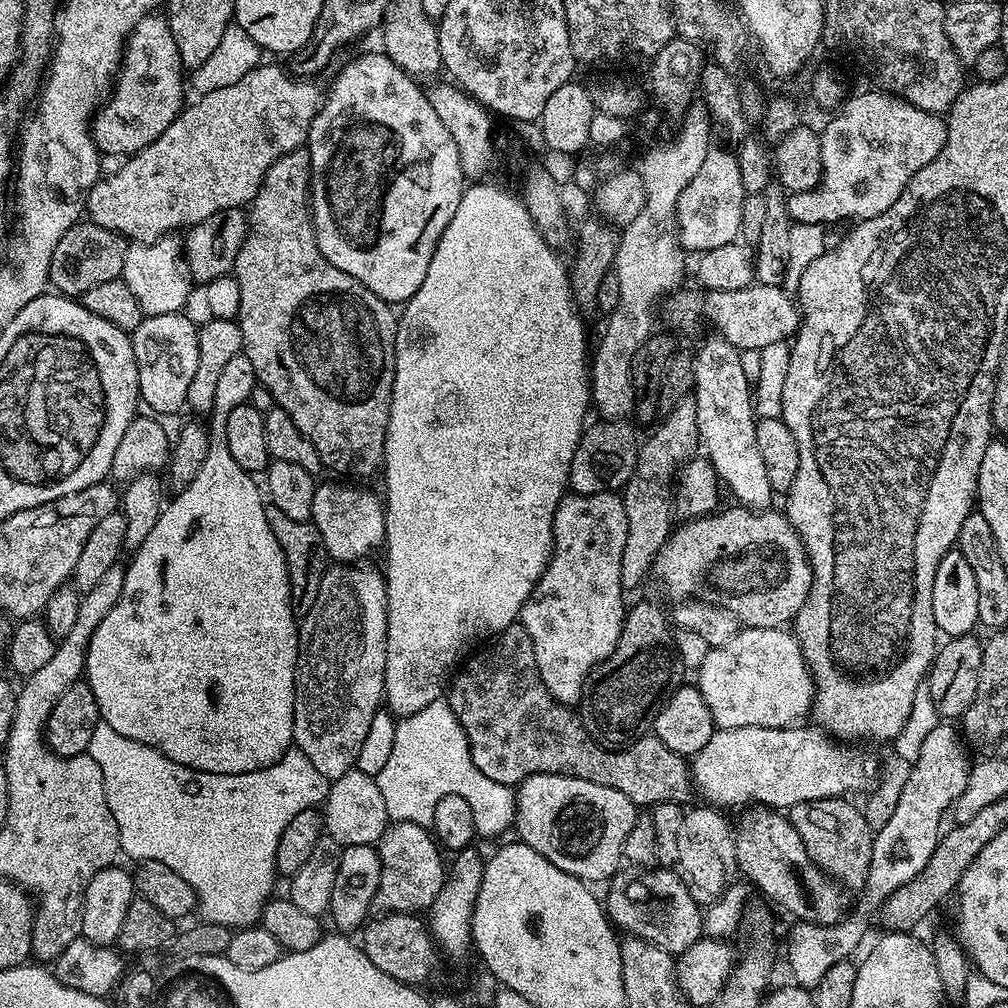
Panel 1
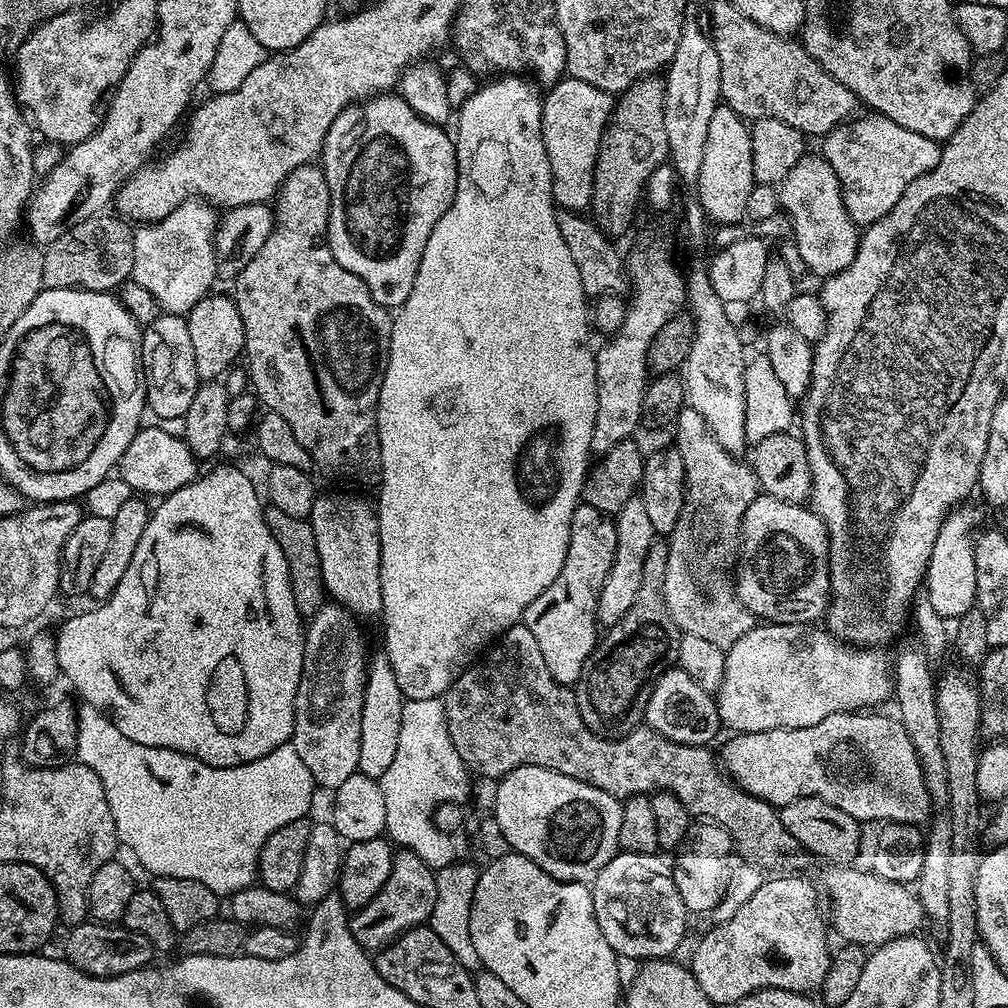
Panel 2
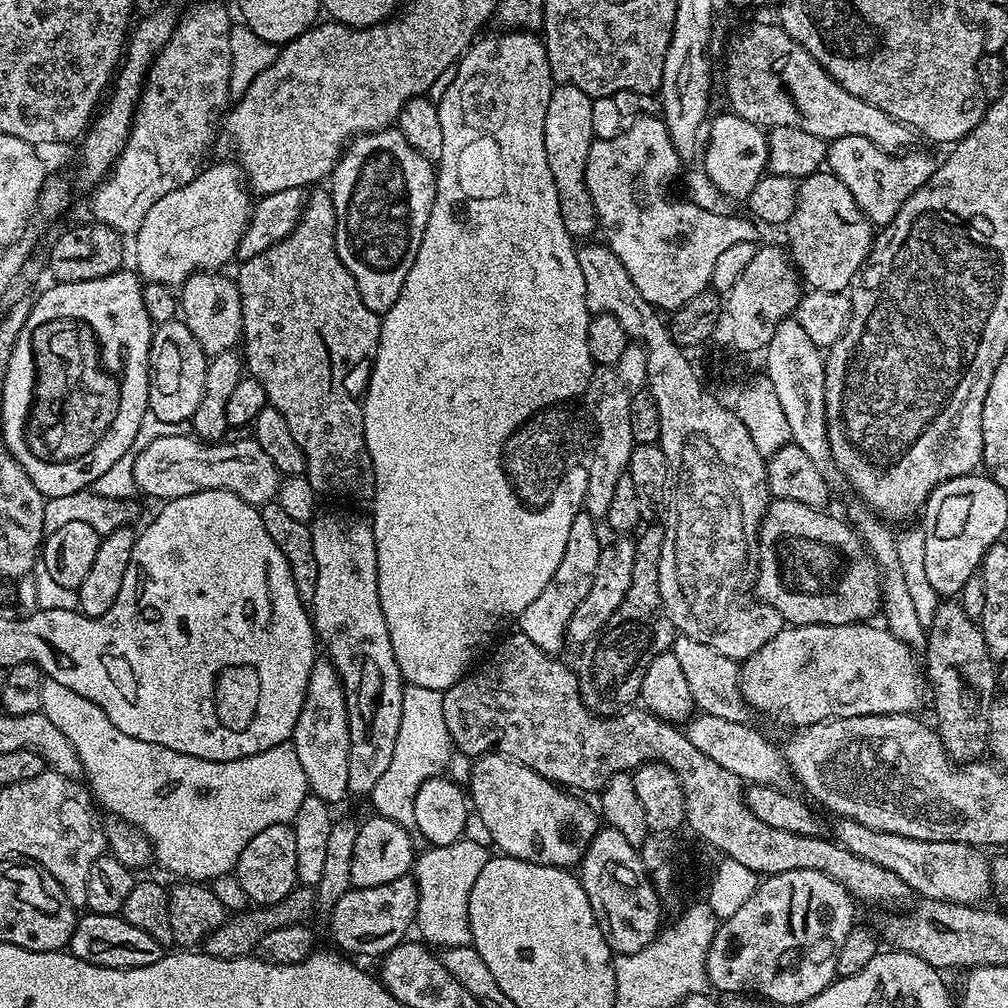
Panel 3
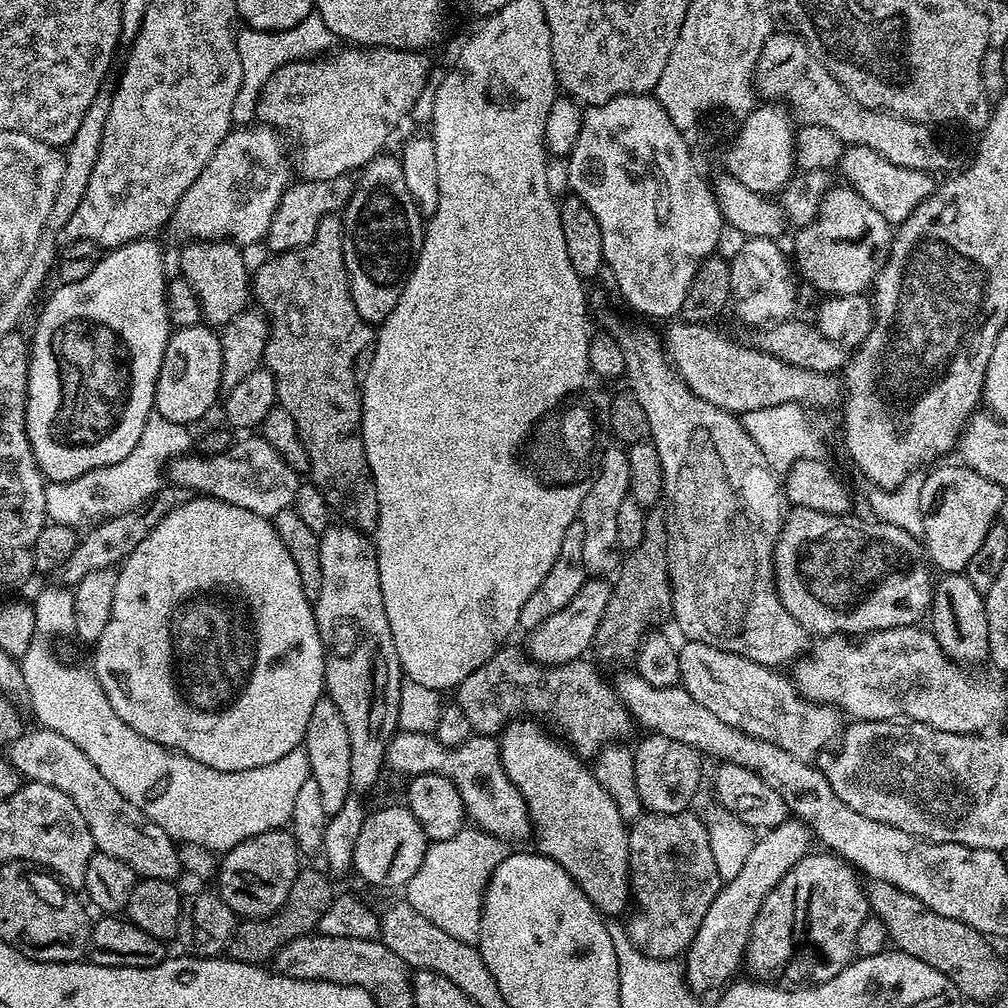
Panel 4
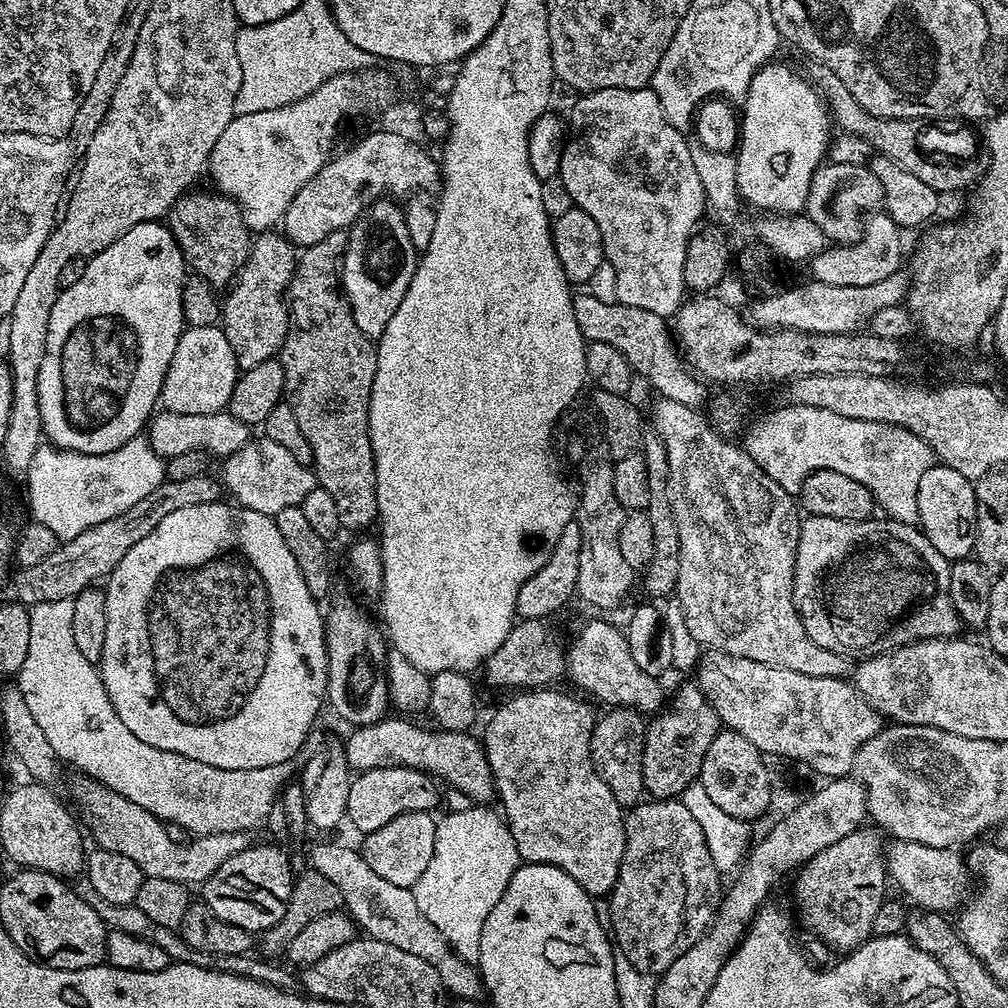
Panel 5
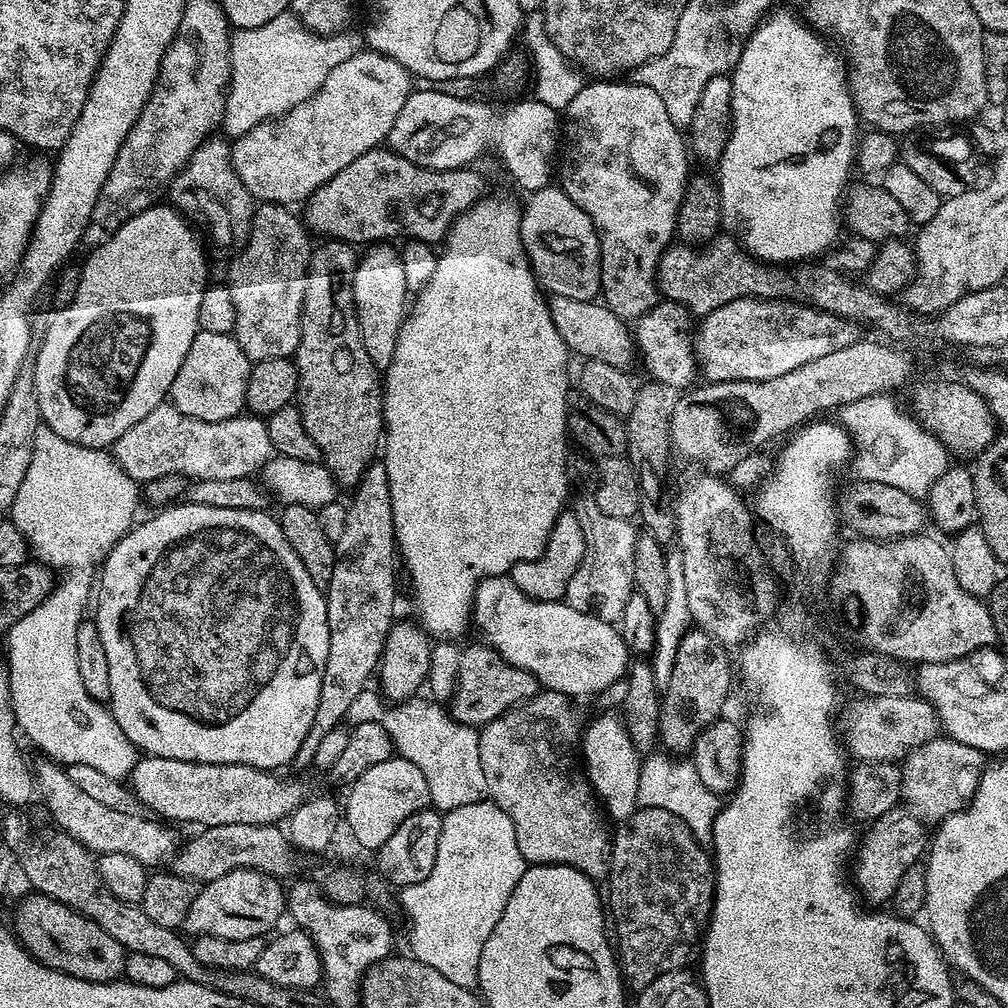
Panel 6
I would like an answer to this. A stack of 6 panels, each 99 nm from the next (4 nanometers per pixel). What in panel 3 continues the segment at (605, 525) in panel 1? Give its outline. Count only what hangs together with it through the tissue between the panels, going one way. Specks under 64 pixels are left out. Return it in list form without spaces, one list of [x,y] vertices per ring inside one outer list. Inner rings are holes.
[[[581,510],[574,518],[574,526],[570,526],[570,542],[566,542],[566,554],[562,554],[562,562],[558,562],[558,570],[554,570],[554,578],[546,582],[546,590],[522,610],[518,618],[519,631],[524,633],[530,642],[537,644],[543,652],[559,653],[559,648],[566,644],[568,623],[574,610],[578,610],[578,602],[586,598],[590,586],[594,586],[594,570],[598,567],[598,558],[602,547],[600,532],[596,529],[597,517],[589,516]]]

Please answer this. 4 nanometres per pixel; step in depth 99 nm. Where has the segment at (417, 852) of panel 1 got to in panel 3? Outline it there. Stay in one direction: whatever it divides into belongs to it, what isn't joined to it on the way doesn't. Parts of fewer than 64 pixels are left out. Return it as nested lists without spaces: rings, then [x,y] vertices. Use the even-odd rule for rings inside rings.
[[[411,875],[373,888],[351,887],[338,902],[331,905],[332,940],[337,949],[345,948],[353,957],[382,958],[394,946],[405,943],[408,931],[413,931],[418,910],[418,886]]]

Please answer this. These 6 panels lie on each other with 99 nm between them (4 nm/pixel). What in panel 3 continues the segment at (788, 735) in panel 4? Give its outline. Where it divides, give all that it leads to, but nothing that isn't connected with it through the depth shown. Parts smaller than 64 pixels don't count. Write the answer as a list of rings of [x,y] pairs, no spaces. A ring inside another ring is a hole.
[[[677,635],[670,650],[674,658],[678,658],[682,674],[686,674],[693,705],[701,713],[714,714],[714,718],[726,718],[739,724],[749,723],[750,709],[740,689],[740,664],[737,661],[726,658],[726,654],[718,654],[718,650],[702,642],[694,642],[689,636]]]

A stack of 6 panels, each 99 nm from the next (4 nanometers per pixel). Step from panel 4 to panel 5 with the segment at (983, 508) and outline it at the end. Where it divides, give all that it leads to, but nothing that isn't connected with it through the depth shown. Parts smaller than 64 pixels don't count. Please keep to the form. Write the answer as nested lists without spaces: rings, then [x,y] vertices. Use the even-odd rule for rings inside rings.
[[[934,466],[926,470],[922,482],[918,482],[916,505],[920,515],[919,527],[924,536],[930,538],[930,546],[934,546],[938,554],[950,562],[973,555],[976,546],[976,490],[973,481],[958,474],[958,470]]]

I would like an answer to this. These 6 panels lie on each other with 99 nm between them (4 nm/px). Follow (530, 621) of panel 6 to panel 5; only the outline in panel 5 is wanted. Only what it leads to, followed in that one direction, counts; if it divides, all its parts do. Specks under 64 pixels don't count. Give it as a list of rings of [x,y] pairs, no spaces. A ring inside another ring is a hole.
[[[592,620],[580,628],[580,633],[566,648],[566,672],[589,697],[597,696],[604,706],[633,708],[641,714],[656,714],[665,707],[666,692],[655,676],[638,670],[634,658],[630,658],[628,637],[604,620]]]

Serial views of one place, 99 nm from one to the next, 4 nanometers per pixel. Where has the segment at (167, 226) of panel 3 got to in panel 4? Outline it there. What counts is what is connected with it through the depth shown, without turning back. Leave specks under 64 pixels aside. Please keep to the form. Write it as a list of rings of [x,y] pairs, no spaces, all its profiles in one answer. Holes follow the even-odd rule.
[[[240,126],[229,132],[218,150],[214,150],[210,162],[206,162],[202,174],[194,178],[190,190],[182,194],[172,209],[170,229],[180,242],[229,239],[241,246],[256,244],[259,240],[261,243],[267,237],[270,218],[274,218],[274,210],[294,176],[289,153],[288,156],[284,153],[283,139],[285,137],[279,131],[267,126]]]

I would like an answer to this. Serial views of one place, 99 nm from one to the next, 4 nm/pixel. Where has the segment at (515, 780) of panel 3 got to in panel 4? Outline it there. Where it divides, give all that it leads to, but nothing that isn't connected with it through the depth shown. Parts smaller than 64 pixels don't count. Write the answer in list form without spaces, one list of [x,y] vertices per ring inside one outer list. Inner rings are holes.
[[[397,731],[388,747],[387,767],[396,772],[405,772],[408,778],[431,772],[444,775],[457,787],[467,819],[475,827],[505,842],[524,840],[527,836],[529,839],[533,835],[532,819],[528,817],[528,807],[522,794],[504,772],[499,743],[491,736],[472,734],[457,748],[448,749],[434,737],[426,732]]]

